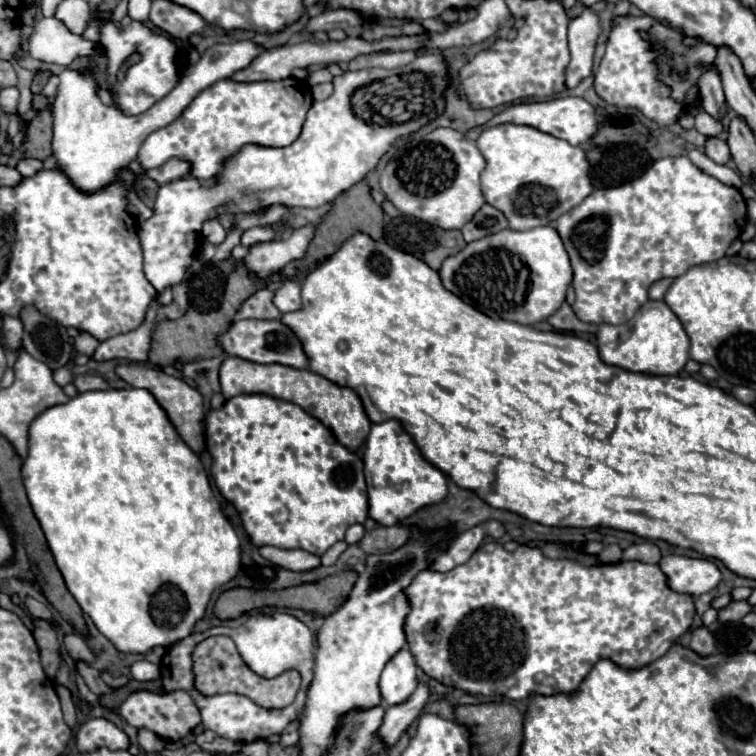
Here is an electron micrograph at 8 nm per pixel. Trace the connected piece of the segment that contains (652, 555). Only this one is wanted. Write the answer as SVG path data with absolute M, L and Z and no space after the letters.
M638 543L638 545L630 545L624 555L622 561L642 561L642 563L658 563L660 561L660 549L654 543Z

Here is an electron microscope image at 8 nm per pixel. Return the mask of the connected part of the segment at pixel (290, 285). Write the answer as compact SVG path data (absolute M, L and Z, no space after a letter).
M286 281L274 295L274 305L280 309L280 313L292 313L302 307L302 295L300 287L294 281Z

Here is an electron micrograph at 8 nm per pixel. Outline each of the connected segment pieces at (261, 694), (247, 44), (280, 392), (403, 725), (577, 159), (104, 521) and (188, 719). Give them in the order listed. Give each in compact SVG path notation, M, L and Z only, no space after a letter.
M218 635L218 637L208 637L204 641L200 641L192 653L192 661L194 661L194 689L202 695L218 695L218 693L240 693L250 697L256 705L266 707L266 709L282 709L286 705L290 705L294 701L294 691L298 693L300 687L300 673L298 671L286 671L274 679L264 679L260 675L256 675L240 657L236 643L226 637L226 635Z
M236 41L226 45L214 45L206 49L206 53L200 57L196 65L190 65L186 75L180 79L180 83L158 103L154 103L148 111L140 115L126 117L116 107L108 107L98 97L98 83L88 71L74 71L66 69L60 73L60 85L58 95L52 105L54 115L54 157L58 161L58 167L70 177L70 181L82 189L82 191L98 191L106 187L108 183L118 179L118 171L126 167L140 151L140 145L144 139L168 123L176 121L182 111L204 91L206 87L214 85L220 79L232 77L232 73L248 67L256 55L266 51L262 45L254 41Z
M226 357L220 367L220 385L224 399L232 399L232 395L242 395L242 393L264 393L300 405L304 411L308 411L308 415L320 419L330 431L334 431L338 443L348 447L350 451L356 451L366 441L368 431L372 427L370 419L364 413L360 397L352 389L338 387L336 383L308 369L294 369L278 363L260 365L240 357Z
M420 681L418 689L412 693L412 697L408 701L386 709L384 723L378 731L378 735L388 743L388 747L392 747L398 741L398 737L402 735L402 731L408 729L408 725L416 717L420 717L424 705L428 703L428 697L430 697L430 685L428 685L428 681Z
M496 125L482 131L476 145L486 159L486 169L480 177L484 199L504 213L510 229L526 231L552 225L560 215L580 205L594 189L584 147L574 147L534 127Z
M108 389L108 391L88 391L80 393L64 405L56 405L40 413L30 425L30 451L22 465L22 479L30 499L30 505L42 525L48 547L54 555L54 561L66 581L68 591L74 595L82 611L94 621L96 629L112 641L118 651L124 653L146 653L156 645L170 647L176 641L188 637L206 613L210 595L220 585L232 581L240 569L240 539L222 515L222 509L214 497L209 476L200 457L180 439L172 423L168 421L164 409L146 389Z
M134 691L122 705L120 715L136 729L146 727L152 733L156 733L160 739L166 741L180 741L184 739L196 725L200 725L198 719L198 707L194 699L186 691L172 691L172 693L152 693L152 691Z

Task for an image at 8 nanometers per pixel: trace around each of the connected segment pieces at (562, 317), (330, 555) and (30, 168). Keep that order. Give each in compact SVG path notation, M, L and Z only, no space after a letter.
M562 303L562 307L552 315L552 317L548 317L548 323L556 329L556 331L566 331L566 333L596 333L598 331L598 327L596 325L592 325L592 323L582 323L576 315L574 315L574 311L572 311L572 307L568 305L568 303Z
M338 541L336 545L332 545L324 555L322 555L322 565L334 565L334 561L346 551L346 543Z
M22 159L16 169L20 171L22 177L32 177L36 171L42 169L42 161L40 159Z

